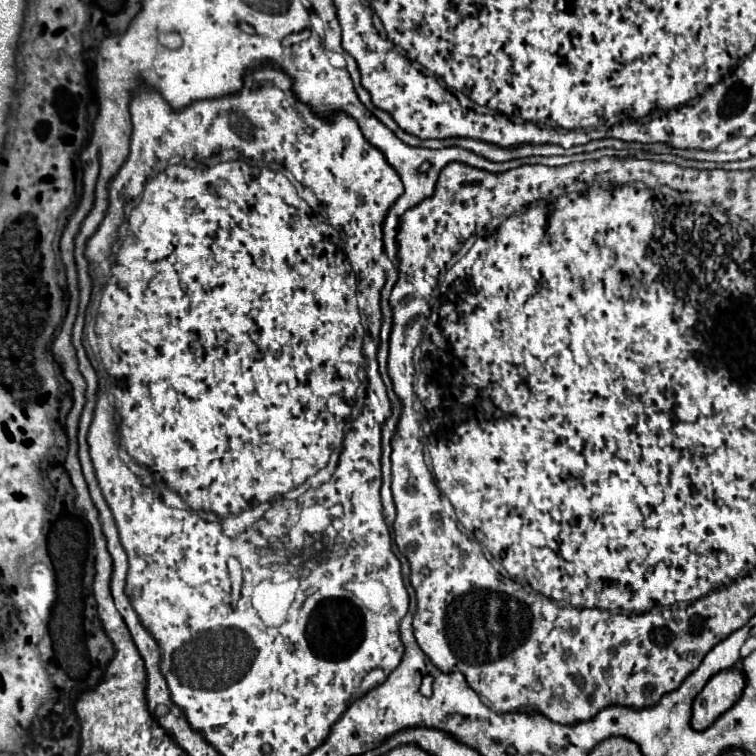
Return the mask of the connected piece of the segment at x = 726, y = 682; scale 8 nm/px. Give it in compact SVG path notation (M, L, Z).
M730 667L716 673L698 693L692 707L692 727L702 731L714 723L724 711L728 711L740 697L746 687L746 677L742 669Z

